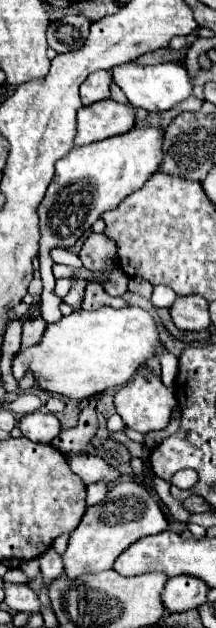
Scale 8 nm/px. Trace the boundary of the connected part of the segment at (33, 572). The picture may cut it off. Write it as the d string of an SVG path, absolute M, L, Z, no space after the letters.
M34 558L31 560L23 561L20 565L20 569L26 573L28 581L30 582L40 572L39 559Z

